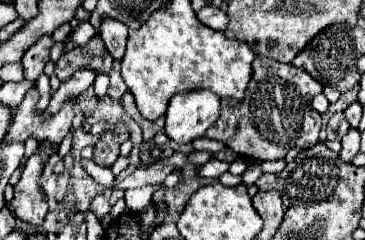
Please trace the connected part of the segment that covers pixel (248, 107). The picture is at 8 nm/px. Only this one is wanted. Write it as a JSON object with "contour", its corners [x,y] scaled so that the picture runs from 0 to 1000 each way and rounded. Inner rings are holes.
{"contour":[[[707,233],[696,250],[696,325],[685,333],[674,408],[663,425],[625,408],[608,417],[603,492],[564,542],[564,575],[608,583],[658,658],[679,667],[767,667],[800,617],[855,617],[871,600],[882,483],[849,442],[849,425],[877,383],[882,350],[833,292]]]}

